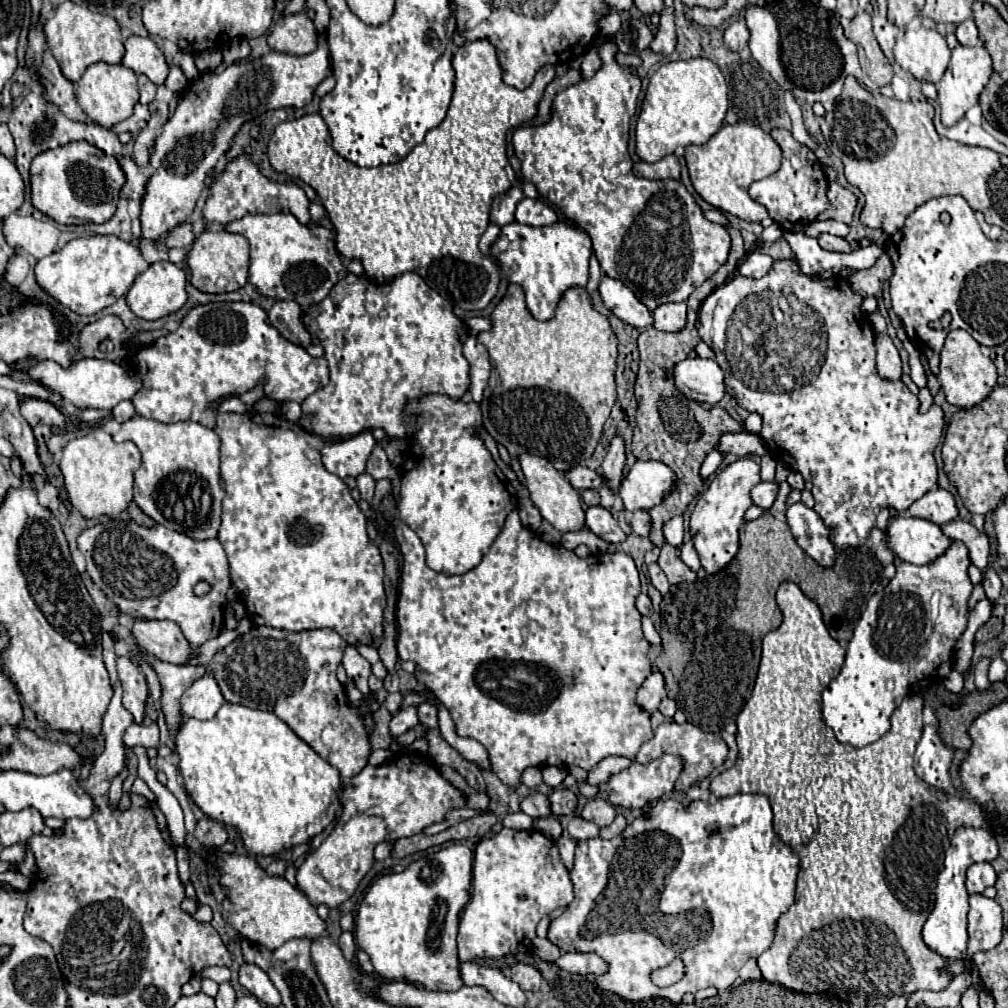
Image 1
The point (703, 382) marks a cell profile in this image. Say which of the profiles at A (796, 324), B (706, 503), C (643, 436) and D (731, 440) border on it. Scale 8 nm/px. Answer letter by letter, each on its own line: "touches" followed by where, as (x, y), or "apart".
A: touches (723, 380)
B: apart
C: touches (675, 384)
D: apart

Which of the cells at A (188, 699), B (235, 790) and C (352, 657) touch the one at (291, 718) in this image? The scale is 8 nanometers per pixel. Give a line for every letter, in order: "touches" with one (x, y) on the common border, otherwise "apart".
A: touches (218, 685)
B: touches (294, 732)
C: touches (343, 654)

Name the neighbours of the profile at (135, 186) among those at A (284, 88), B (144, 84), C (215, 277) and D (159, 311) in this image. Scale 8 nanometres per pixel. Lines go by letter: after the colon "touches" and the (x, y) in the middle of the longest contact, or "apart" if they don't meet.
A: touches (145, 188)
B: apart
C: apart
D: apart

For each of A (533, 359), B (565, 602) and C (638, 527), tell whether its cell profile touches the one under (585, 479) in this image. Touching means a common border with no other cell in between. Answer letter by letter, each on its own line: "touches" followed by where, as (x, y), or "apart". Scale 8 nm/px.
A: touches (573, 466)
B: apart
C: apart

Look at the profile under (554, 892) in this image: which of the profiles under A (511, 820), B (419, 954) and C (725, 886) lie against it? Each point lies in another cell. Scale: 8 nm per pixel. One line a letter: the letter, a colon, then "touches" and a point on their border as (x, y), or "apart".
A: touches (516, 829)
B: touches (464, 907)
C: touches (572, 887)

